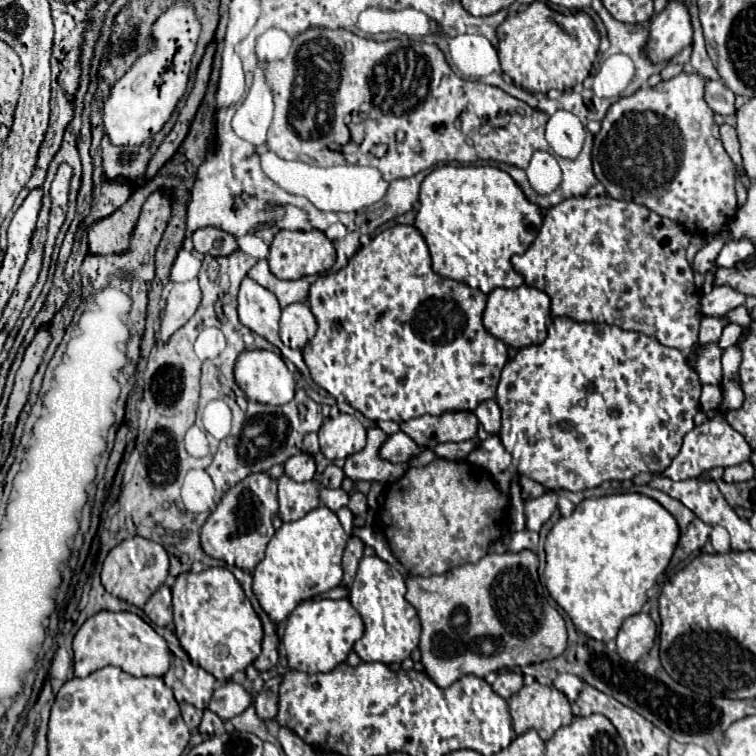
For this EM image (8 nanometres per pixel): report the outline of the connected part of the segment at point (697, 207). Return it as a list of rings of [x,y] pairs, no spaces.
[[[682,72],[654,88],[642,86],[632,96],[616,100],[608,108],[600,132],[594,136],[592,164],[596,178],[612,198],[642,204],[660,216],[682,222],[694,236],[712,236],[734,218],[736,192],[732,160],[720,142],[714,112],[704,102],[704,78],[696,72]]]

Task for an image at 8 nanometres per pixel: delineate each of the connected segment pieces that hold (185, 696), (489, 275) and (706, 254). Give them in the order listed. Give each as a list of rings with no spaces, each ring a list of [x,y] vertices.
[[[180,658],[172,659],[168,672],[162,678],[166,686],[172,688],[178,702],[194,704],[200,710],[208,706],[212,688],[216,684],[216,678],[203,668]]]
[[[442,166],[432,170],[420,186],[420,210],[414,222],[428,244],[434,272],[452,280],[460,280],[470,288],[480,288],[484,294],[490,294],[500,286],[518,288],[524,284],[524,278],[514,272],[510,258],[528,250],[540,232],[540,224],[540,206],[532,204],[524,192],[520,192],[520,186],[512,180],[512,176],[496,166]]]
[[[722,230],[722,232],[720,232],[718,236],[714,236],[702,250],[696,252],[696,256],[694,256],[694,270],[696,270],[696,272],[706,274],[706,272],[710,272],[710,270],[714,268],[716,256],[718,256],[720,248],[728,242],[726,238],[728,238],[728,232]]]

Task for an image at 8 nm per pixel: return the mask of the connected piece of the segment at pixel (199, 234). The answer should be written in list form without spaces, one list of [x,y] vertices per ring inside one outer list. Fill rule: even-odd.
[[[202,228],[202,230],[196,230],[192,240],[194,240],[194,248],[200,254],[210,254],[214,258],[230,256],[238,248],[236,238],[232,234],[220,230],[220,228]]]

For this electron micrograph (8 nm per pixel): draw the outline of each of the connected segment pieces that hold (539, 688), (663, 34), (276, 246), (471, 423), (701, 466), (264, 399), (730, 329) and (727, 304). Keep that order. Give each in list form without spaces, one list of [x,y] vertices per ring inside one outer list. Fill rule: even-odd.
[[[534,682],[532,686],[522,686],[520,692],[512,694],[508,698],[508,706],[516,734],[524,734],[526,730],[534,728],[544,740],[548,740],[554,732],[544,730],[544,726],[548,726],[548,722],[544,722],[548,714],[548,704],[550,704],[550,688],[538,682]]]
[[[668,2],[650,22],[646,56],[654,64],[676,58],[692,42],[692,24],[686,2]]]
[[[280,230],[274,236],[274,242],[270,244],[270,256],[268,256],[268,264],[270,264],[272,274],[282,280],[296,280],[296,278],[302,278],[308,274],[326,272],[334,264],[334,260],[336,260],[334,244],[320,230],[308,230],[308,232]]]
[[[446,412],[442,416],[420,416],[400,424],[400,430],[408,434],[416,444],[434,448],[440,442],[462,442],[476,436],[478,418],[474,412]]]
[[[716,416],[708,422],[704,422],[702,426],[694,426],[694,430],[690,430],[684,436],[682,448],[678,452],[678,456],[670,462],[670,466],[662,472],[662,476],[670,478],[670,480],[688,480],[688,478],[698,478],[702,472],[710,470],[710,468],[728,468],[728,466],[736,466],[742,464],[750,458],[752,448],[748,446],[748,442],[744,440],[744,436],[740,432],[736,432],[726,420],[724,416]]]
[[[246,350],[240,354],[240,360],[236,364],[236,382],[244,390],[244,394],[260,404],[288,404],[294,398],[294,376],[286,368],[284,360],[268,350]]]
[[[728,324],[726,328],[724,328],[724,332],[722,332],[722,338],[720,338],[720,348],[722,350],[728,350],[730,346],[734,346],[736,342],[738,342],[738,338],[740,338],[740,334],[742,334],[742,328],[738,326],[738,324]]]
[[[714,286],[710,294],[704,294],[700,298],[702,314],[712,316],[712,318],[724,318],[730,310],[744,304],[744,300],[746,300],[744,294],[740,294],[728,286]]]

